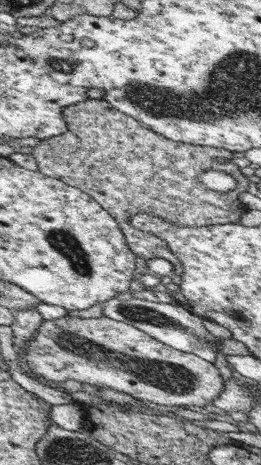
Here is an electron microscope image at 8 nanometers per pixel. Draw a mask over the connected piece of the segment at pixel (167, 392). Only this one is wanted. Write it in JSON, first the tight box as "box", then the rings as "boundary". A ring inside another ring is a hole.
{"box":[19,315,224,408],"boundary":[[[66,315],[51,321],[43,320],[31,340],[19,351],[19,357],[23,359],[20,364],[26,372],[32,371],[47,381],[60,384],[65,379],[73,379],[86,389],[93,386],[114,389],[154,407],[176,405],[177,408],[201,408],[217,399],[224,383],[211,362],[163,345],[139,329],[105,316],[77,318]]]}

